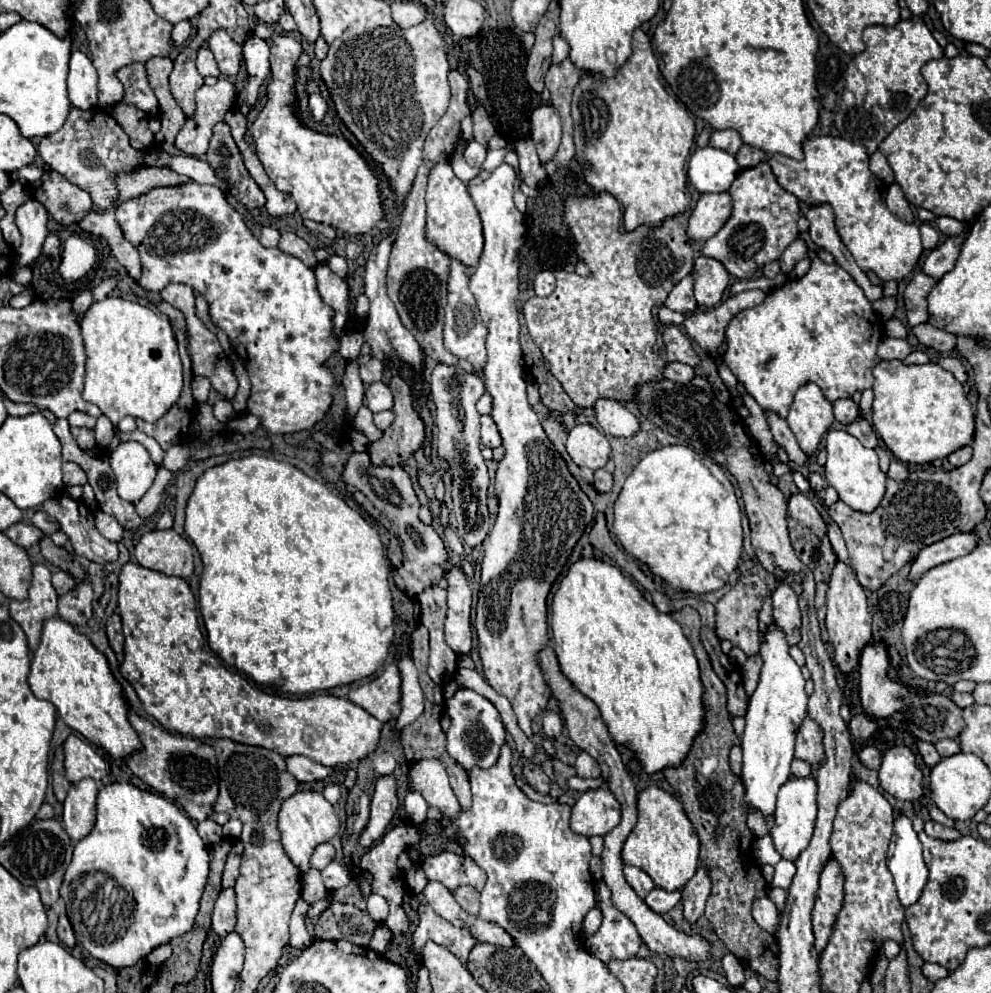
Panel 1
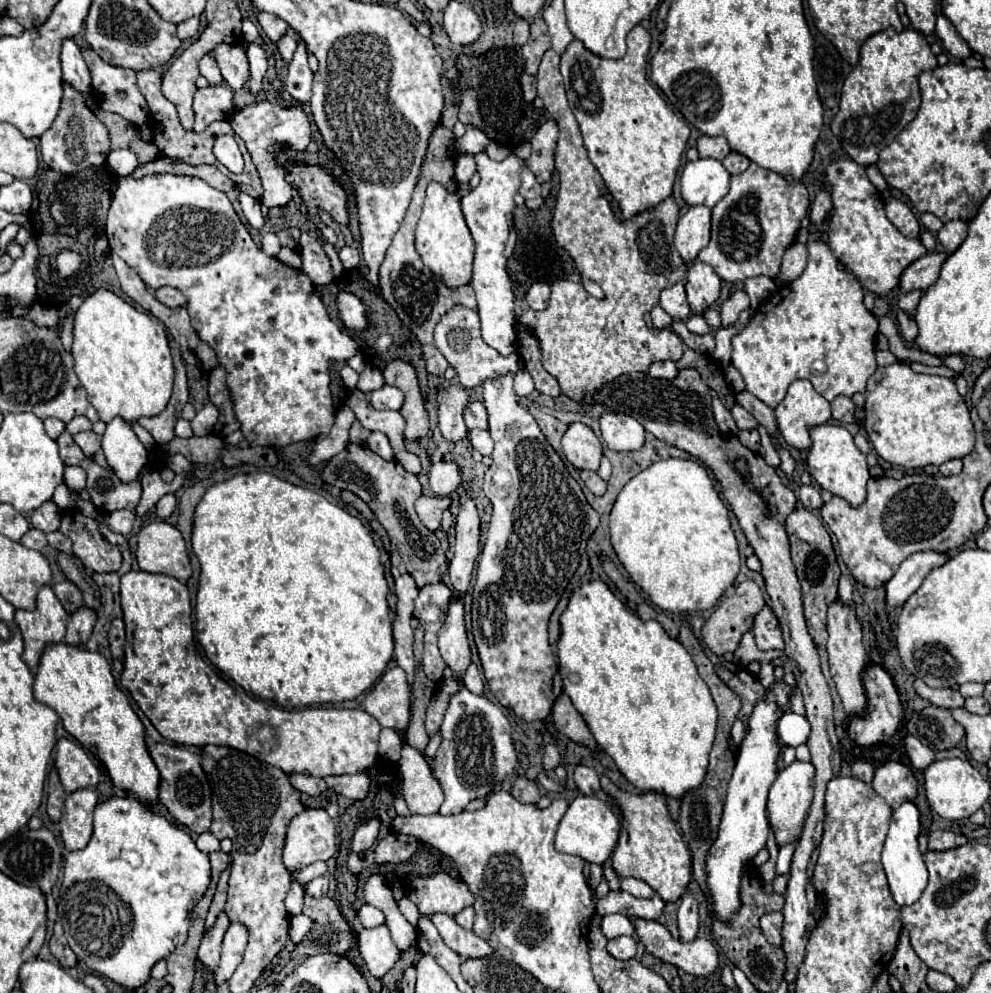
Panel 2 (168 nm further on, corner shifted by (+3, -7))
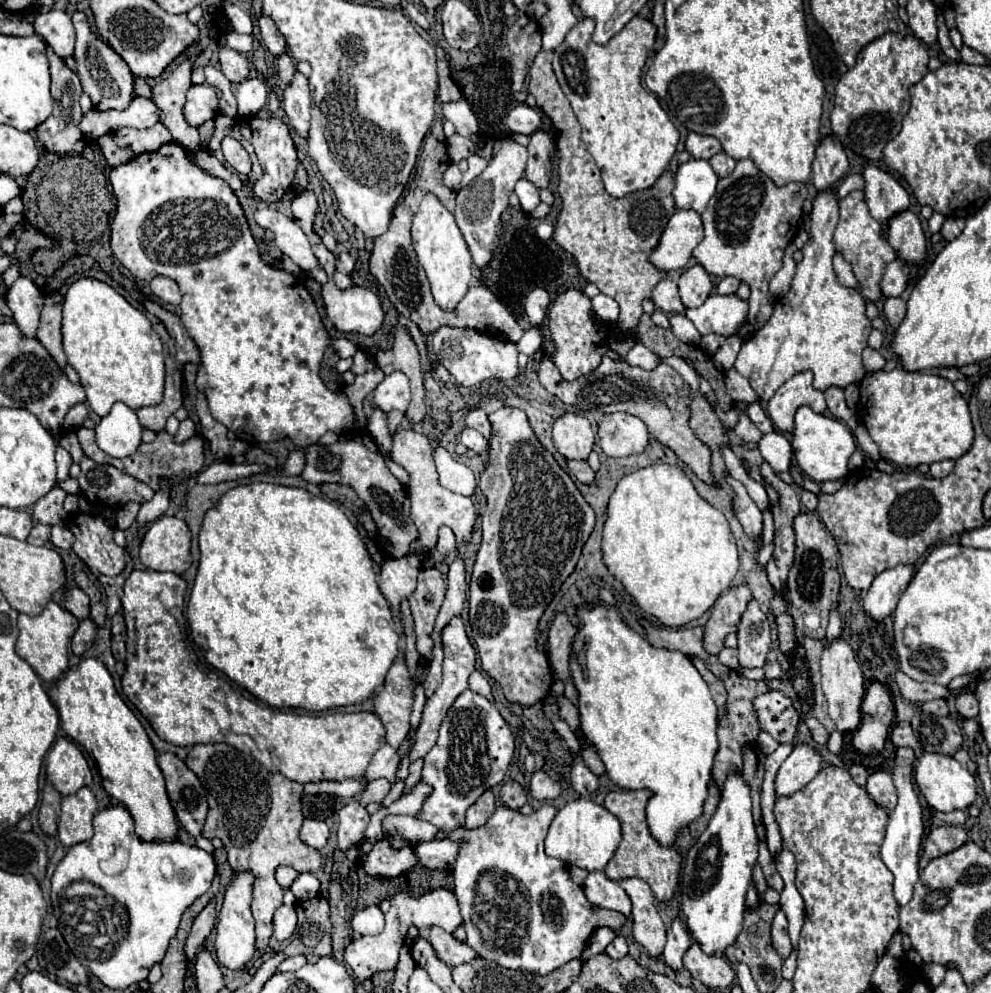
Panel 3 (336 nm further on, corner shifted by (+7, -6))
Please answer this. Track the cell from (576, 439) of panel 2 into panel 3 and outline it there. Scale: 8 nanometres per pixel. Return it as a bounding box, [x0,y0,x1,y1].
[553,412,593,460]

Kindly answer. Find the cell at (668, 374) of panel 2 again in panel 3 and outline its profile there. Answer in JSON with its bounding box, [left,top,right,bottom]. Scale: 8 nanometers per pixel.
[625,342,659,370]

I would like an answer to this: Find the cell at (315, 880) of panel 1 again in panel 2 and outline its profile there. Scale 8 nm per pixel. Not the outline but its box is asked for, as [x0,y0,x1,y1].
[291,895,357,959]

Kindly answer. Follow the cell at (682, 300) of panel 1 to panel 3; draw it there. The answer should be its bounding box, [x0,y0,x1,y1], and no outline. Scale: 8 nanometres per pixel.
[651,280,685,314]

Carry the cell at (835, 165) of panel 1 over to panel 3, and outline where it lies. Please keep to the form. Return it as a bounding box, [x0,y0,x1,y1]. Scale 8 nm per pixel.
[833,192,897,302]

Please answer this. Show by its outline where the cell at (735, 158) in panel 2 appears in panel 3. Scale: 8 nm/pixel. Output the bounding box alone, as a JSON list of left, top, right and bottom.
[709,152,735,178]

